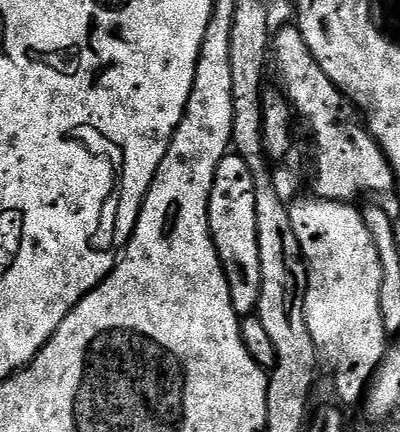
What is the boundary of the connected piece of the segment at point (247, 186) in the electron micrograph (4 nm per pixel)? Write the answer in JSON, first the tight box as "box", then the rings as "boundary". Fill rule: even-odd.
{"box":[208,154,262,318],"boundary":[[[229,154],[218,162],[214,186],[208,203],[208,225],[212,241],[220,255],[224,273],[230,286],[230,298],[236,315],[244,318],[255,313],[262,286],[262,270],[258,258],[258,230],[254,210],[254,178],[250,166],[241,156]]]}

